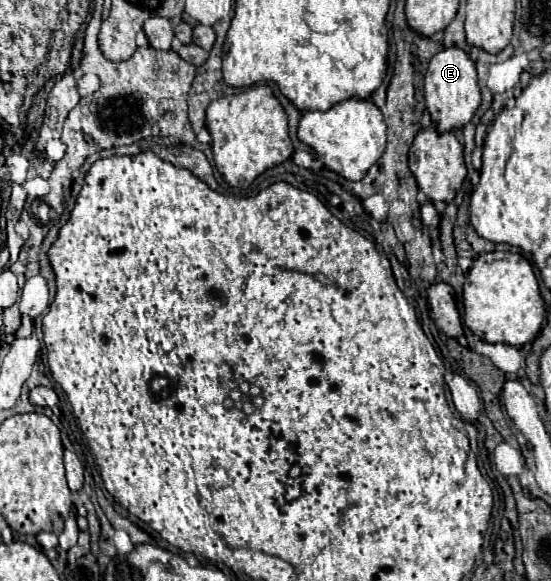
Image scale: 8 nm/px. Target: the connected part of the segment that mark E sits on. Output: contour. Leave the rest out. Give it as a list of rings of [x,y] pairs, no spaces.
[[[445,48],[435,54],[425,74],[425,108],[439,132],[457,132],[473,118],[481,104],[477,72],[473,60],[459,48]]]

